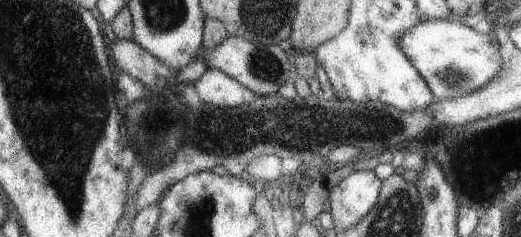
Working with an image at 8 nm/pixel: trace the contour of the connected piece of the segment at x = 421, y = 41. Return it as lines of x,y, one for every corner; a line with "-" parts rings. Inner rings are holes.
435,19
412,26
400,36
398,45
415,70
423,77
430,93
441,100
465,96
504,70
499,42
491,32
481,34
459,24
457,19

